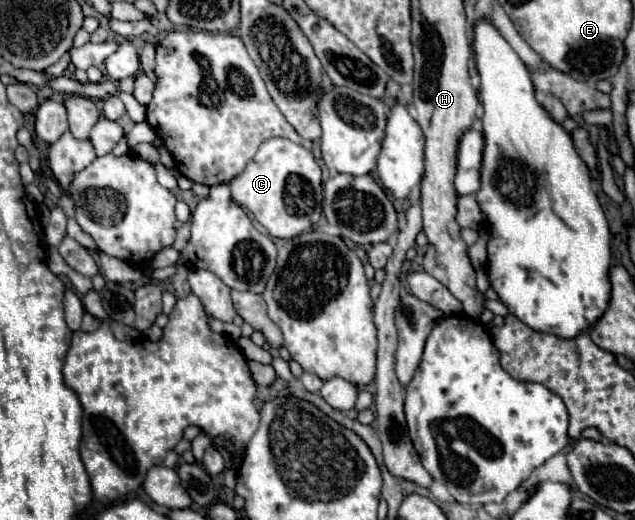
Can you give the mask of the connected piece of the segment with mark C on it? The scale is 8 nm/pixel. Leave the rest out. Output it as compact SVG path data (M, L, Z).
M286 138L266 140L244 172L230 180L232 200L250 210L254 218L276 238L292 238L312 230L322 214L320 166L312 152Z

